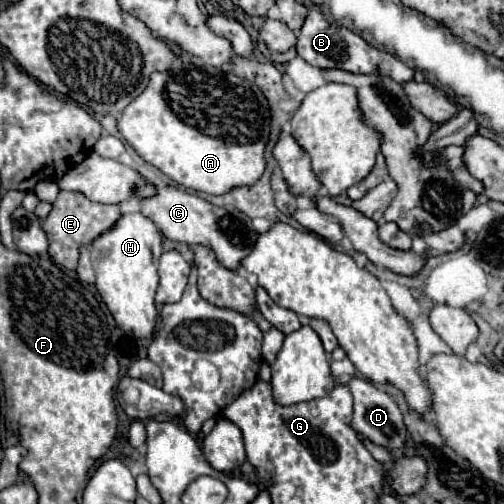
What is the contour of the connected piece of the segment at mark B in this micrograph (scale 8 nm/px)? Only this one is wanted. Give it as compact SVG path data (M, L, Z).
M309 6L309 14L305 18L303 28L299 30L299 38L297 38L297 54L311 66L319 68L319 70L345 70L345 72L353 72L353 74L371 74L371 72L379 72L379 74L387 74L393 80L397 80L399 84L403 82L411 82L415 70L409 68L401 58L397 58L391 52L383 52L373 48L371 44L367 44L363 40L361 34L351 32L345 26L333 24L325 18L325 14L319 10L319 6Z

